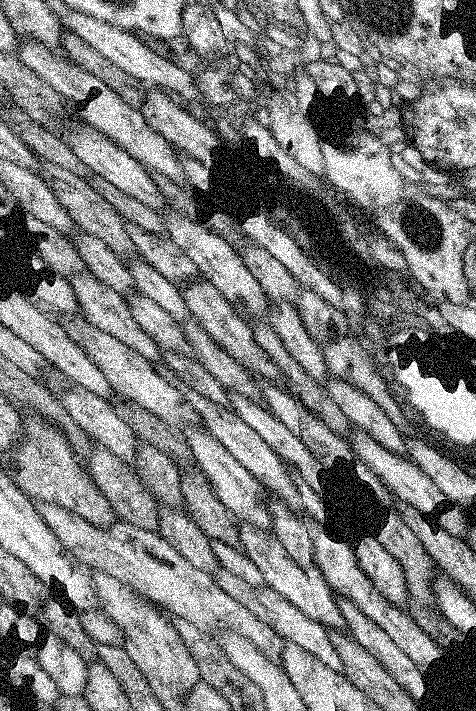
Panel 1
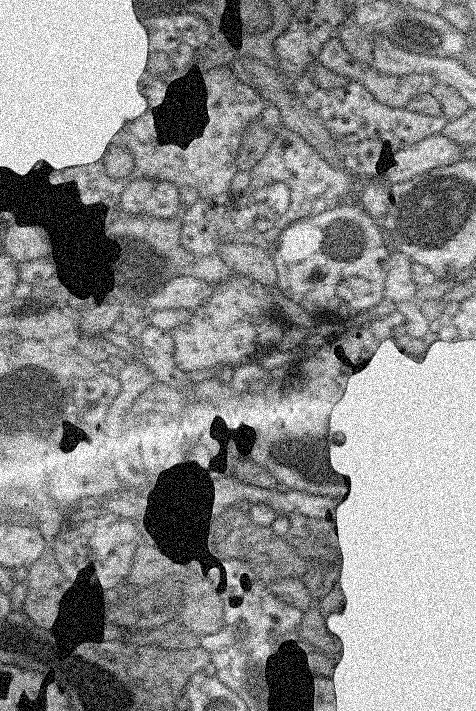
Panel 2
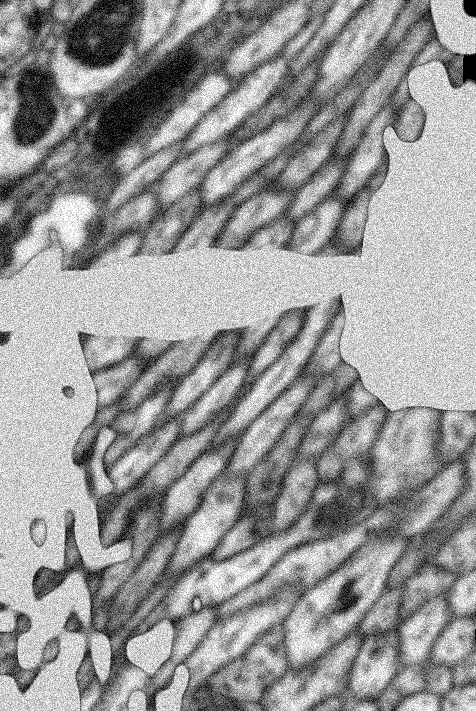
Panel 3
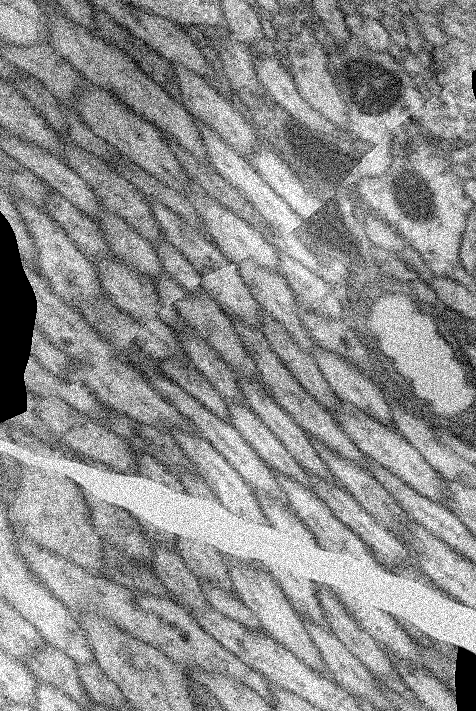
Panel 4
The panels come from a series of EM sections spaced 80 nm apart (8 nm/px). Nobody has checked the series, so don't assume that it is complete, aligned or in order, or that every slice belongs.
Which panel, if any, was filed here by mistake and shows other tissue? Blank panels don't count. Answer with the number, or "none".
2

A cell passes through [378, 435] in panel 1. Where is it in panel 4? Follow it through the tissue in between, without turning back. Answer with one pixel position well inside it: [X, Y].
[352, 386]

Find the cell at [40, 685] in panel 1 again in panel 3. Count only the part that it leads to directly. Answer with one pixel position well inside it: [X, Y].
[456, 642]

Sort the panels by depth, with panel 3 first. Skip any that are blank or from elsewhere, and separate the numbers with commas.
3, 4, 1

